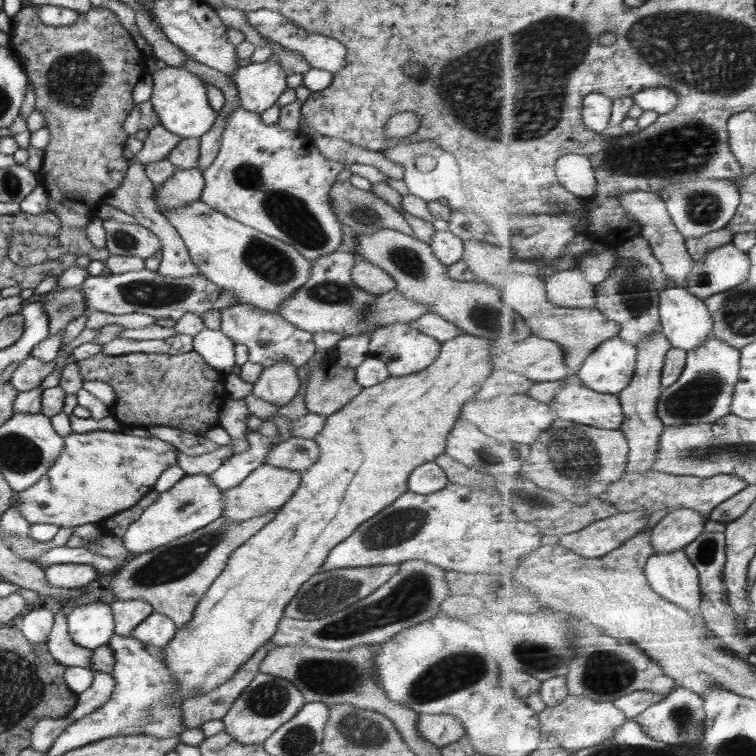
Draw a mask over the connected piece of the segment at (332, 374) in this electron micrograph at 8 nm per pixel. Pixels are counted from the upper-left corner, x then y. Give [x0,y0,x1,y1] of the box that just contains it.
[304,350,363,416]

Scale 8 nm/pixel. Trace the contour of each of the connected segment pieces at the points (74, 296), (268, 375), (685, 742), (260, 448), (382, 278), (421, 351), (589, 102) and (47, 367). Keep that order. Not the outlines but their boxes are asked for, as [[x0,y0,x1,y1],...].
[[31,286,88,336],[253,361,300,407],[636,687,708,748],[211,431,275,492],[351,254,396,295],[369,323,441,376],[583,92,614,132],[9,357,56,393]]

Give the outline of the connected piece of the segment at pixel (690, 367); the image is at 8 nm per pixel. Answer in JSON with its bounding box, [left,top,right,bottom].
[659,336,743,426]

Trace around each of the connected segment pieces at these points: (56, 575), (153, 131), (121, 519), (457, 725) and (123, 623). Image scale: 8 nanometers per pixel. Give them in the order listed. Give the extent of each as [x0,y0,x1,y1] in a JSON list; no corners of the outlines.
[[45,564,98,589],[132,124,178,165],[98,488,159,540],[417,714,466,748],[110,599,152,637]]

